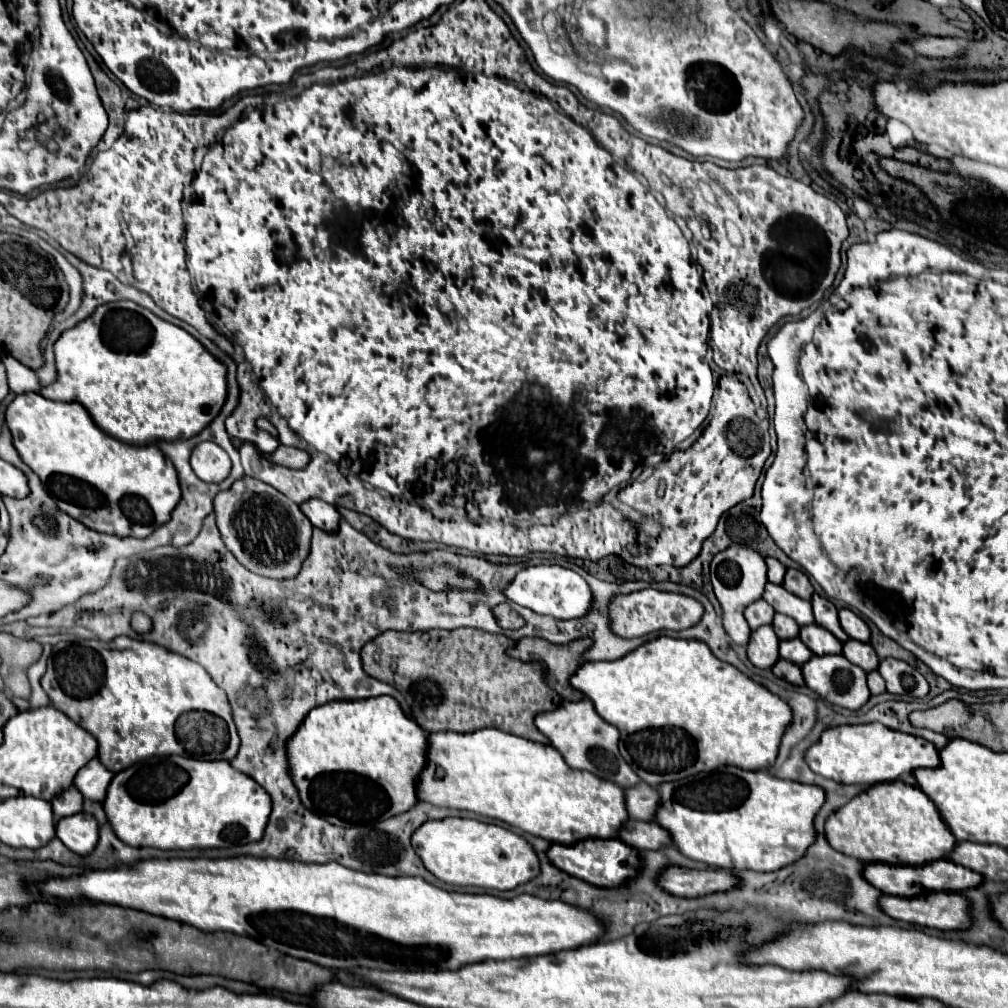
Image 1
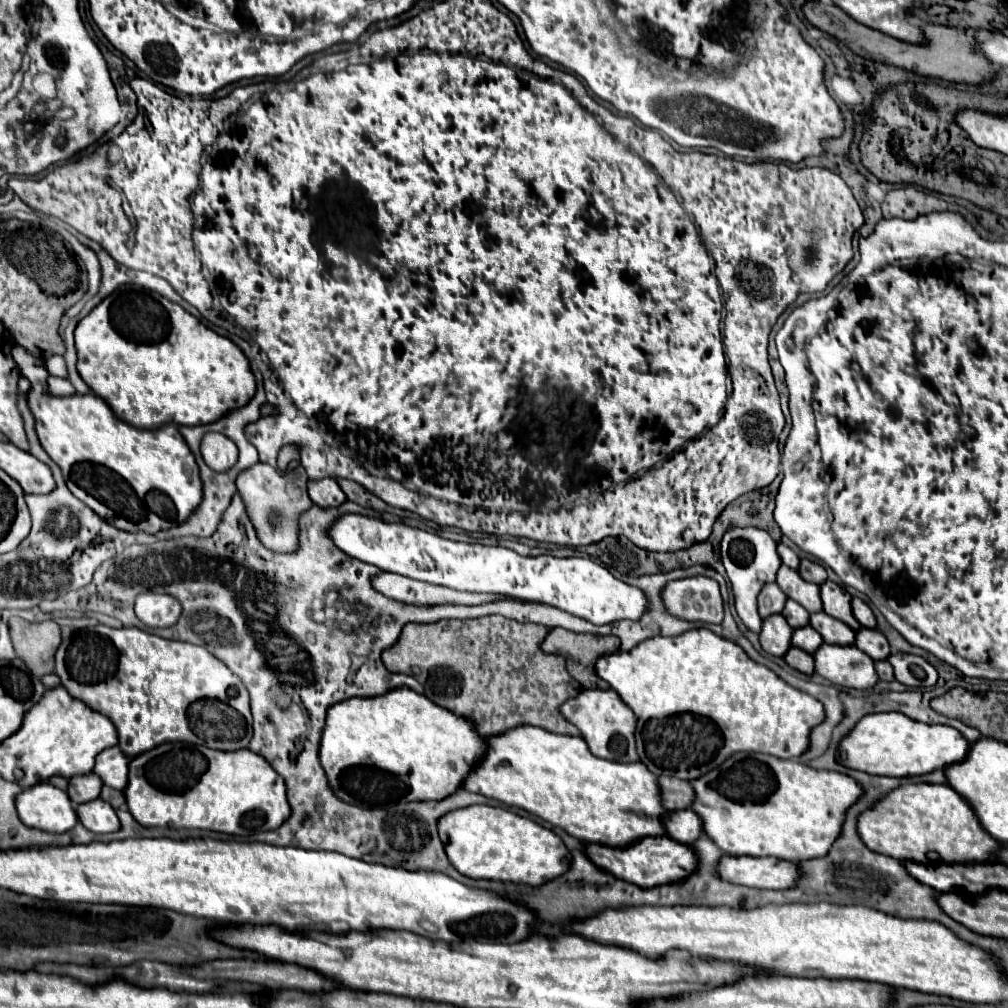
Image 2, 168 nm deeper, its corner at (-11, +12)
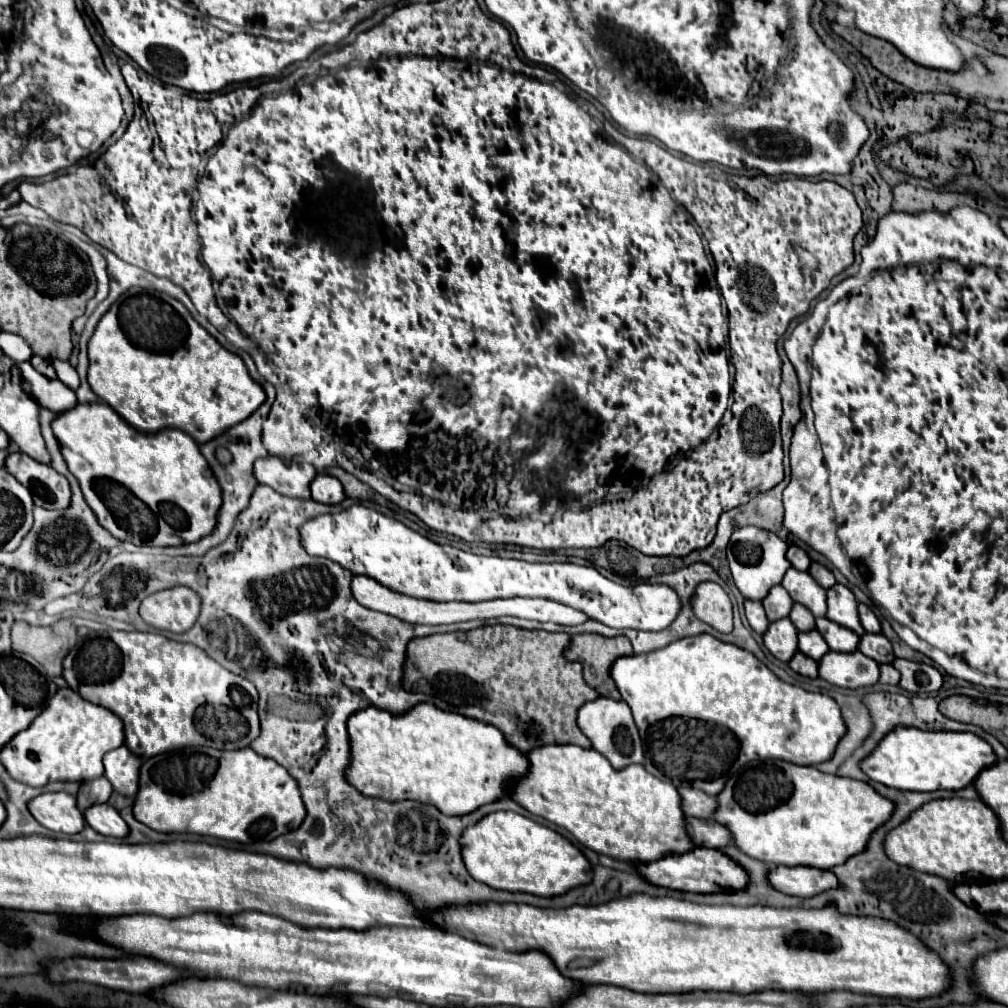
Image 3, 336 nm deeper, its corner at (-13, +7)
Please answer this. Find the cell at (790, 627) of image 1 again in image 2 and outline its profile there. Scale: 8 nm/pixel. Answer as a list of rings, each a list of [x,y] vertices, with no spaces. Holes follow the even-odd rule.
[[[787,599],[785,609],[783,609],[781,615],[787,619],[787,623],[789,623],[793,629],[799,629],[799,627],[809,625],[809,613],[807,613],[807,609],[803,609],[803,607],[801,607],[799,603],[795,603],[793,599]]]

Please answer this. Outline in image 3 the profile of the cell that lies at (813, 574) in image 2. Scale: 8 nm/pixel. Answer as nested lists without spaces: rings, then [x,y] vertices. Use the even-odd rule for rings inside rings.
[[[811,562],[811,566],[809,566],[809,574],[811,574],[813,580],[815,580],[819,586],[823,586],[825,590],[829,590],[829,588],[835,584],[833,574],[831,574],[825,566],[821,566],[821,564],[817,564],[817,562]]]

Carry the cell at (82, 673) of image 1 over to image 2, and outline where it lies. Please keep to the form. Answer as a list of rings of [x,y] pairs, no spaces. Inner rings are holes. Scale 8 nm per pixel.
[[[95,625],[63,639],[55,653],[55,673],[69,695],[85,701],[91,709],[109,715],[117,725],[119,747],[131,759],[165,741],[185,741],[219,751],[237,751],[245,749],[253,735],[249,693],[245,685],[225,663],[213,657],[205,647],[193,643],[163,639],[137,627],[113,629]]]

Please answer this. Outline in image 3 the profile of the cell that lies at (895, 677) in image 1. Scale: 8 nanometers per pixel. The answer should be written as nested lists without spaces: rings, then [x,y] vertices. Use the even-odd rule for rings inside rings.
[[[895,660],[893,666],[901,672],[901,682],[899,686],[907,692],[913,694],[925,694],[925,692],[935,692],[941,688],[943,678],[937,668],[929,664],[919,664],[913,660]]]

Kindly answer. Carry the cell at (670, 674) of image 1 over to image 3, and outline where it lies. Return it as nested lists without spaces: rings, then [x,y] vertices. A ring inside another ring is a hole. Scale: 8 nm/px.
[[[709,634],[681,638],[655,652],[617,658],[611,676],[621,698],[629,704],[643,738],[647,750],[645,770],[655,778],[669,778],[677,788],[693,786],[717,796],[725,786],[727,774],[751,760],[785,760],[799,766],[815,766],[833,756],[839,738],[845,734],[845,724],[833,698],[779,680],[751,652]]]

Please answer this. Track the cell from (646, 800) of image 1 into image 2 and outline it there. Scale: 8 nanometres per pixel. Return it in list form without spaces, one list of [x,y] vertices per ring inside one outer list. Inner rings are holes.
[[[659,777],[661,785],[661,797],[665,811],[677,811],[687,809],[695,801],[695,791],[689,781],[681,781],[677,777]]]

